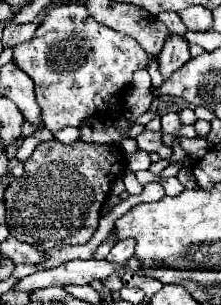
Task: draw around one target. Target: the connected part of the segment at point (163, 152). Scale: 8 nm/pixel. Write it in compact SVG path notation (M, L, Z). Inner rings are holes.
M145 129L141 135L135 137L135 141L137 141L137 147L139 147L139 149L143 149L143 151L147 151L147 153L157 151L161 159L169 159L169 155L171 155L171 151L173 151L171 147L165 147L165 145L161 143L161 133L159 133L159 131L149 131L149 129Z

